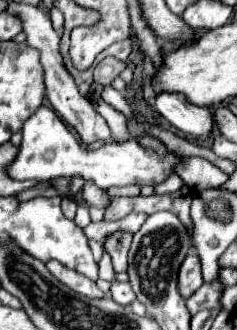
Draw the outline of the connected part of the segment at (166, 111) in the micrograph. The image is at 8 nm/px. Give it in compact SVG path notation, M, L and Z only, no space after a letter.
M157 93L155 111L175 129L191 137L209 137L213 129L213 115L205 107L197 107L181 93Z

